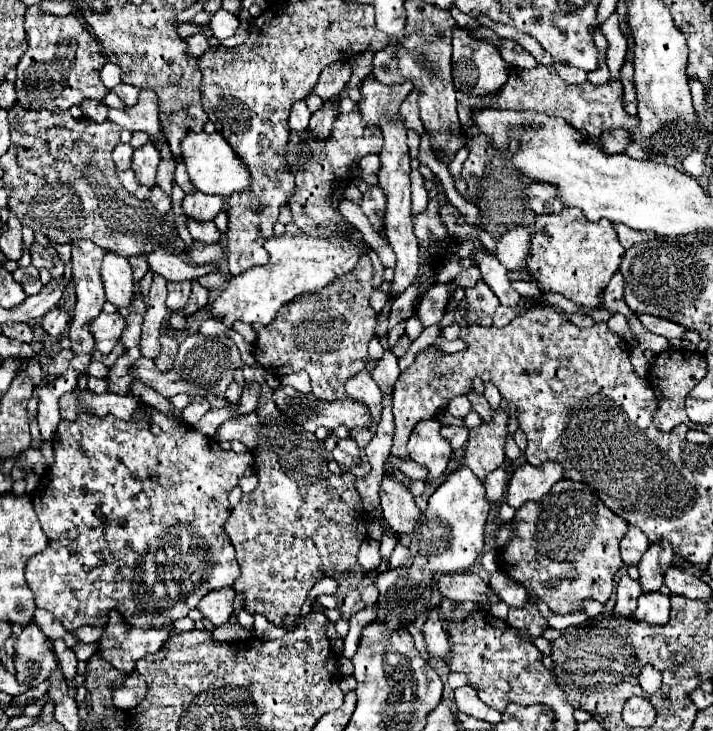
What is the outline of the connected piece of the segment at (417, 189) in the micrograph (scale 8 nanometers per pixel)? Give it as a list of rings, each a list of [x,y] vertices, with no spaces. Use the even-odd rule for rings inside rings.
[[[412,170],[410,178],[412,178],[412,216],[418,216],[426,210],[428,192],[424,190],[424,178],[418,170]]]

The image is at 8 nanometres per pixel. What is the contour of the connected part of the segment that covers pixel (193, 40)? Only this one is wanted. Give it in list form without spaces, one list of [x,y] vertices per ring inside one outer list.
[[[194,34],[194,36],[188,36],[186,38],[186,52],[188,52],[188,56],[200,58],[206,48],[208,48],[208,36]]]

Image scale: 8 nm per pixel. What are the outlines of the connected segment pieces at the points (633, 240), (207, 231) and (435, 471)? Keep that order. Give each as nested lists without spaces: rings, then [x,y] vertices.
[[[614,224],[614,228],[616,228],[616,234],[618,234],[620,244],[622,244],[626,250],[628,250],[630,246],[638,244],[638,242],[648,242],[648,240],[654,240],[654,238],[656,238],[656,234],[654,234],[654,232],[640,232],[640,230],[632,230],[632,228],[624,226],[624,224]]]
[[[188,220],[188,232],[194,240],[200,240],[204,244],[214,244],[220,240],[220,232],[216,230],[214,222],[198,222],[198,220]]]
[[[422,420],[408,440],[408,456],[428,470],[426,484],[446,472],[452,456],[450,444],[440,436],[440,428],[442,424],[438,420]]]

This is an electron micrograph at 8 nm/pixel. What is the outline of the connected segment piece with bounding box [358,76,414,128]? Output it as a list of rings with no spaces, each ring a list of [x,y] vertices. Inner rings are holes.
[[[368,76],[362,82],[360,88],[360,114],[362,114],[362,126],[380,126],[380,116],[398,116],[398,108],[412,92],[412,82],[396,84],[396,86],[384,86],[372,76]]]

